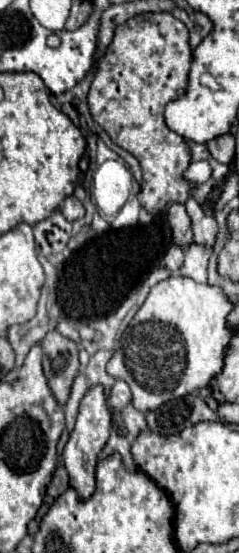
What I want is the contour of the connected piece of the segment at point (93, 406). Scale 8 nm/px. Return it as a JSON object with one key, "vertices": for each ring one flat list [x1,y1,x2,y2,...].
{"vertices":[[94,386,86,392,80,412,76,418,76,426,70,434,70,440,64,448,64,468,68,470,70,476,70,488,76,490,80,500,88,500,94,490,96,490,96,464,98,464,98,454,106,446,106,440,110,436,110,410,106,406,106,396,102,386]]}

